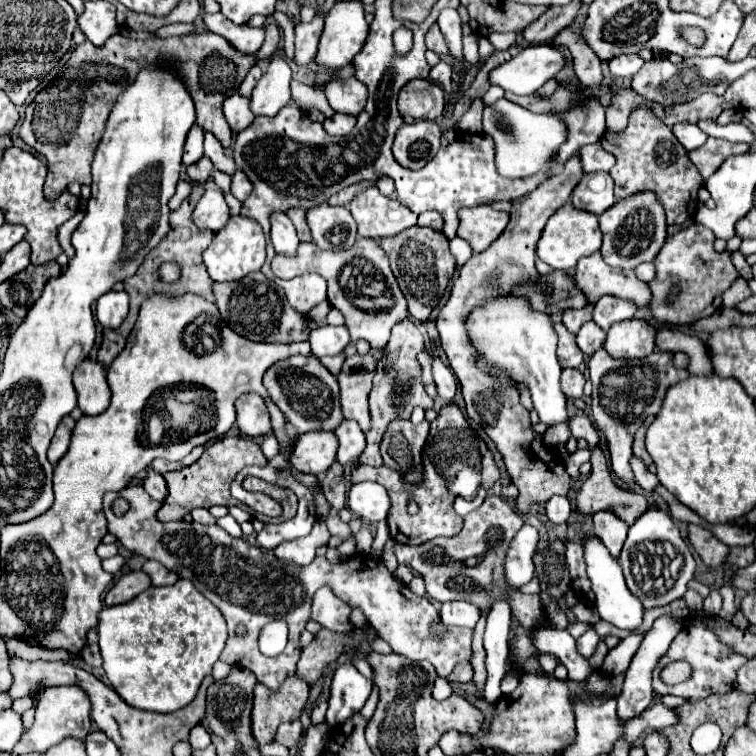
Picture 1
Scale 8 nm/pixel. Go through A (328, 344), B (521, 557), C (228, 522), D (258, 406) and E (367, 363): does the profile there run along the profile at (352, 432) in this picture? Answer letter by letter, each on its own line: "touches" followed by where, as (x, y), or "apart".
A: apart
B: apart
C: apart
D: apart
E: touches (357, 423)

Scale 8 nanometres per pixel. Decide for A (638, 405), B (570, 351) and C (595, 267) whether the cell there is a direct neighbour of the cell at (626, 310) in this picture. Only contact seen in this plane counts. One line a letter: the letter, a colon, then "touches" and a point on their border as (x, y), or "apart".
A: apart
B: apart
C: touches (620, 298)

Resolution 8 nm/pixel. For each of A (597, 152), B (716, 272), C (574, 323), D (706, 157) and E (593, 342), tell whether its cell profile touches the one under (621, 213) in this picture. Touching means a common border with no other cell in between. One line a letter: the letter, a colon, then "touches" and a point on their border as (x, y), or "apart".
A: apart
B: touches (659, 250)
C: apart
D: apart
E: apart

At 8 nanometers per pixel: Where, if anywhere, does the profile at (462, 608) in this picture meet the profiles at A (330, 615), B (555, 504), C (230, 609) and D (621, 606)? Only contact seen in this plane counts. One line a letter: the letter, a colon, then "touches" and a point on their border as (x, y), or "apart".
A: apart
B: apart
C: touches (459, 626)
D: apart

